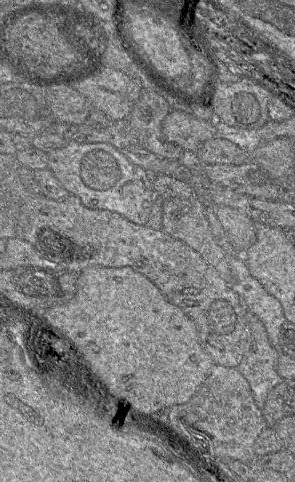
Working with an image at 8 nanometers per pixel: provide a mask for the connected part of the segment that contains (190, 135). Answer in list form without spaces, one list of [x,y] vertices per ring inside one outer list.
[[[171,110],[162,122],[167,141],[183,150],[196,151],[204,142],[215,137],[214,121],[205,121],[182,110]]]

